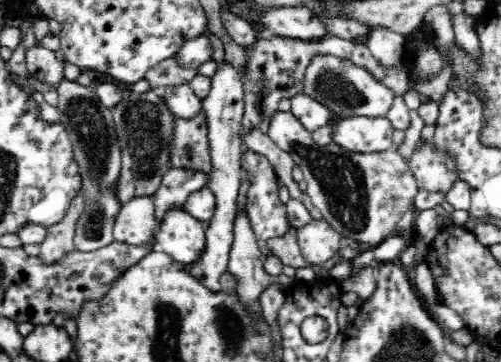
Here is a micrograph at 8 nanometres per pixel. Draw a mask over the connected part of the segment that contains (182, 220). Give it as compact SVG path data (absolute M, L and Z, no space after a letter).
M183 206L169 209L155 235L155 248L179 263L191 265L197 262L206 244L205 229L201 223Z

